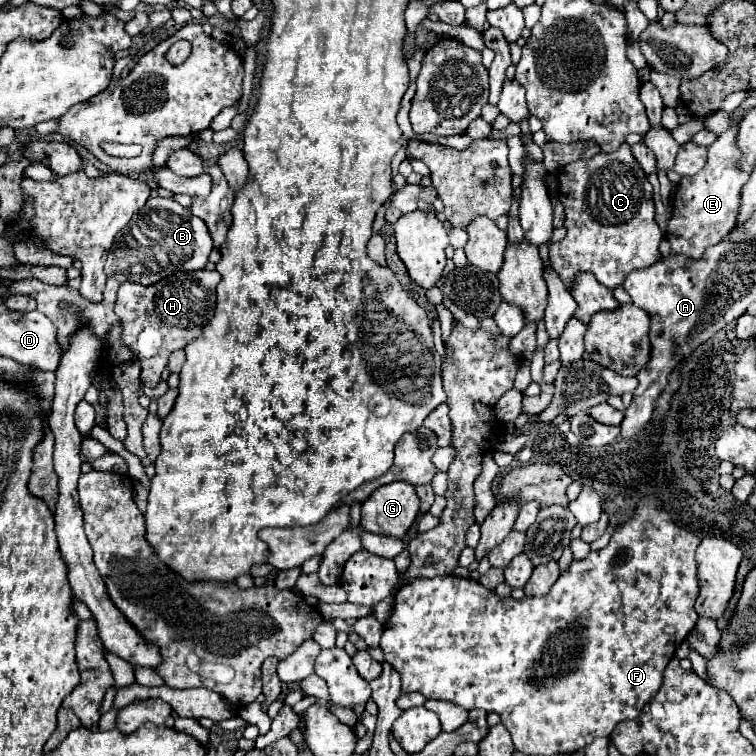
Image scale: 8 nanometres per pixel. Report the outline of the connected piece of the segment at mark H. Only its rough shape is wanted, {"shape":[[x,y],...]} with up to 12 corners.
{"shape":[[218,271],[120,285],[122,343],[154,389],[212,319]]}

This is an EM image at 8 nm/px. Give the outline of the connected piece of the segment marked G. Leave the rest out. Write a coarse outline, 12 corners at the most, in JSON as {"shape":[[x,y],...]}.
{"shape":[[410,483],[378,487],[362,529],[402,539],[420,503]]}

